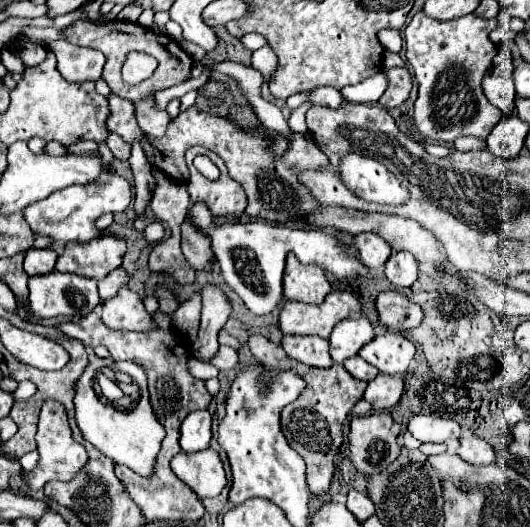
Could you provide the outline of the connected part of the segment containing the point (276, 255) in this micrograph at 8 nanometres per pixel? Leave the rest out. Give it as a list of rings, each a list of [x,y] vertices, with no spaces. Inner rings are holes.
[[[202,201],[190,203],[186,221],[190,221],[190,225],[194,225],[196,229],[202,229],[202,233],[206,233],[226,285],[232,291],[236,291],[242,297],[242,301],[246,303],[246,307],[256,315],[270,313],[278,305],[278,301],[284,297],[282,295],[282,271],[284,271],[286,255],[290,251],[294,251],[302,263],[320,265],[324,271],[332,271],[338,279],[370,275],[370,269],[364,267],[358,261],[358,257],[354,253],[350,253],[350,249],[342,247],[334,237],[320,233],[320,231],[278,227],[278,225],[268,225],[262,221],[218,223],[212,217],[210,209],[206,209],[206,205],[202,205]],[[224,259],[234,259],[234,261],[224,261]]]

